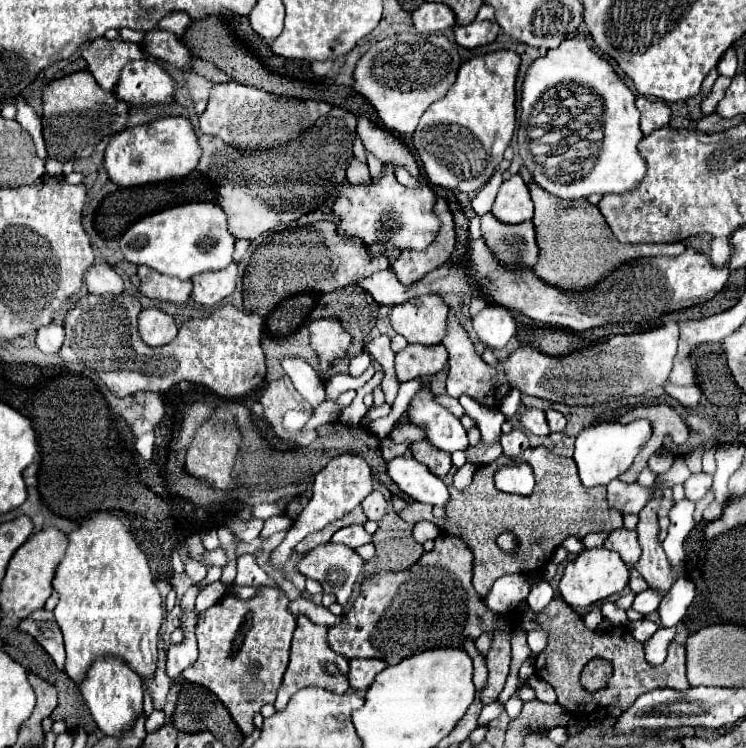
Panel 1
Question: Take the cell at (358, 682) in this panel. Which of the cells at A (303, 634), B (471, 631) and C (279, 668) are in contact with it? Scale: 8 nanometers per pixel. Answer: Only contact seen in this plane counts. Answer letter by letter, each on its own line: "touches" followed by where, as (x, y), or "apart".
A: touches (347, 674)
B: touches (369, 658)
C: apart

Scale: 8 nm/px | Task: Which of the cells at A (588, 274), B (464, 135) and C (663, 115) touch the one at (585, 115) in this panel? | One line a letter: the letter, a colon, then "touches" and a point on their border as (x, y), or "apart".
A: touches (557, 195)
B: touches (516, 128)
C: touches (640, 116)

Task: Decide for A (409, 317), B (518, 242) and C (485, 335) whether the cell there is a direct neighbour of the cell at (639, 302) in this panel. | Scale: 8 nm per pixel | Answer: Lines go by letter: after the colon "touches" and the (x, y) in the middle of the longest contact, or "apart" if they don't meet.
A: touches (415, 296)
B: touches (502, 259)
C: touches (506, 307)

